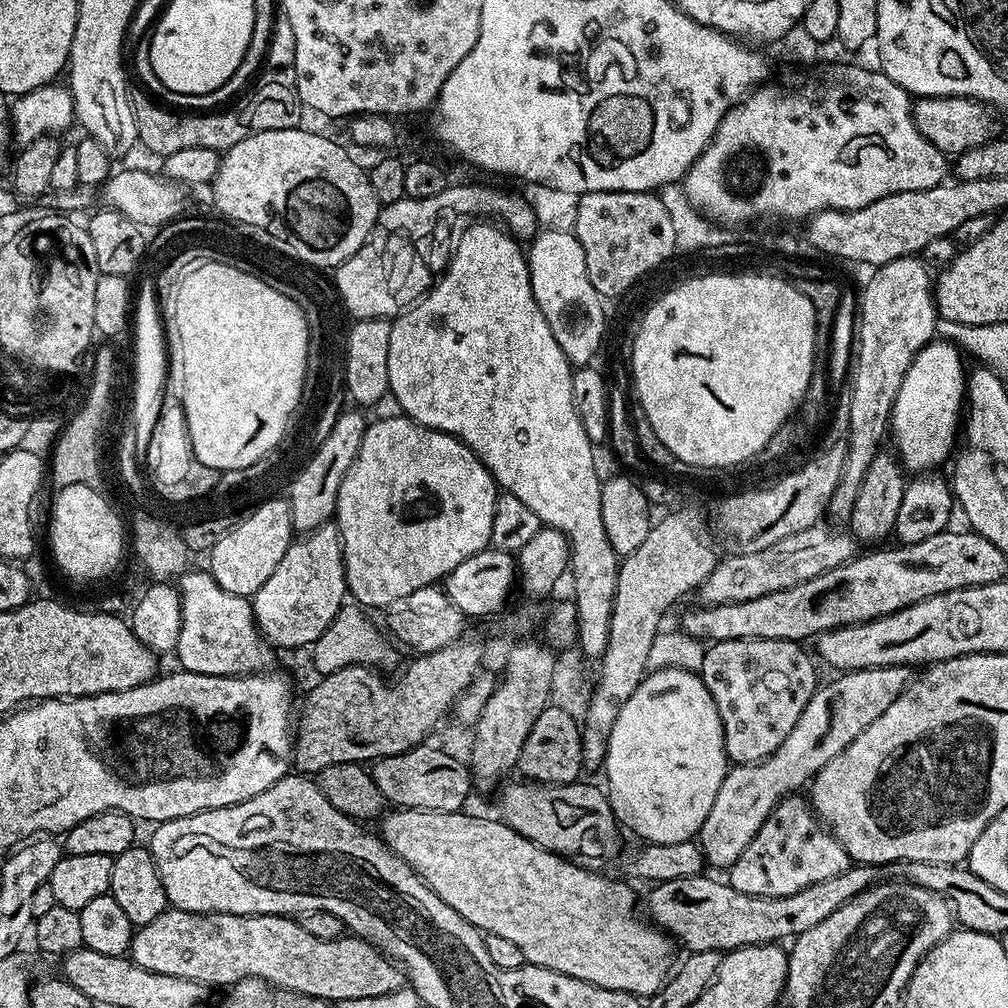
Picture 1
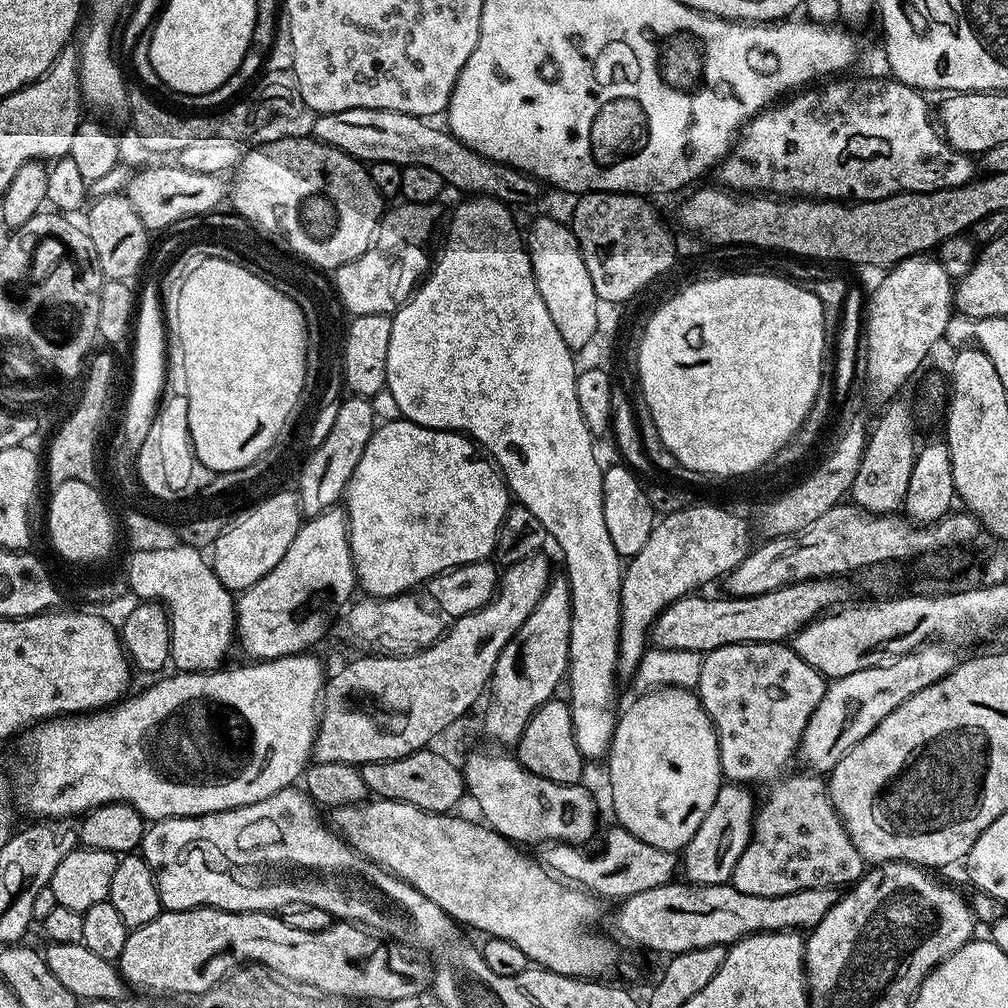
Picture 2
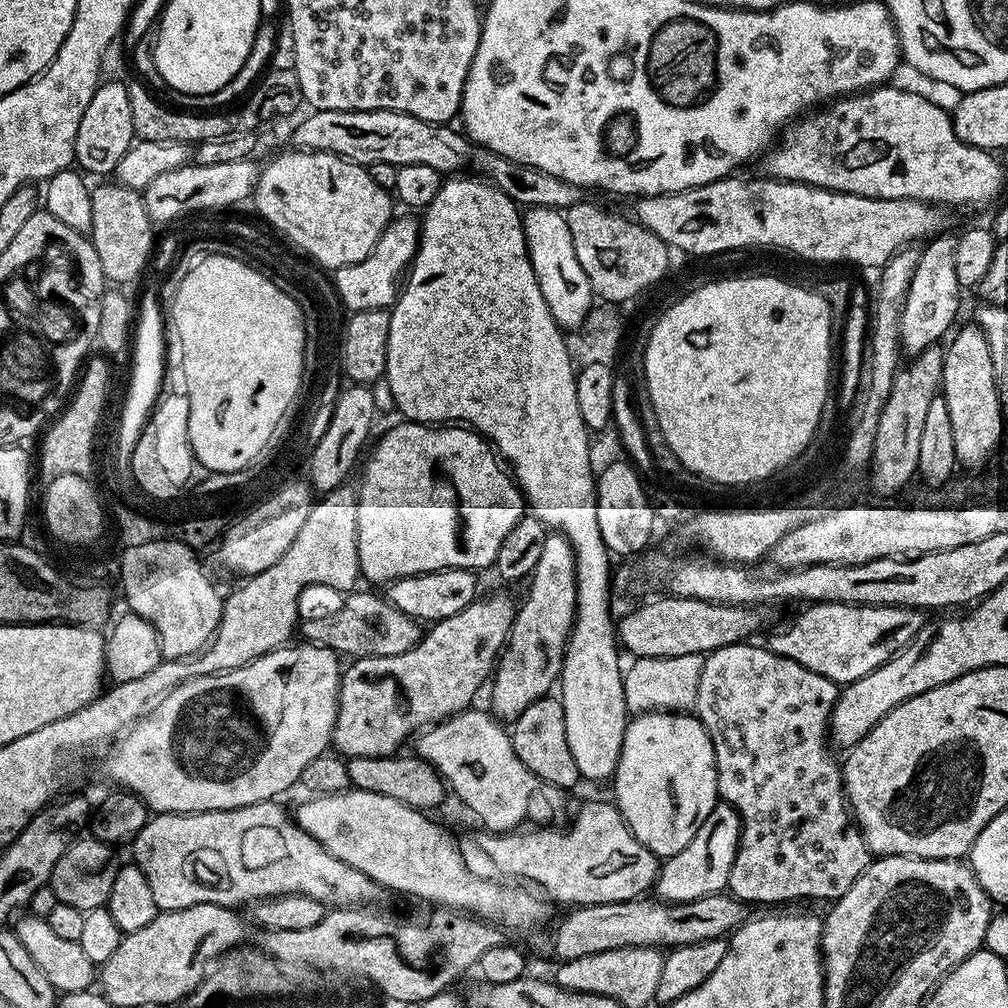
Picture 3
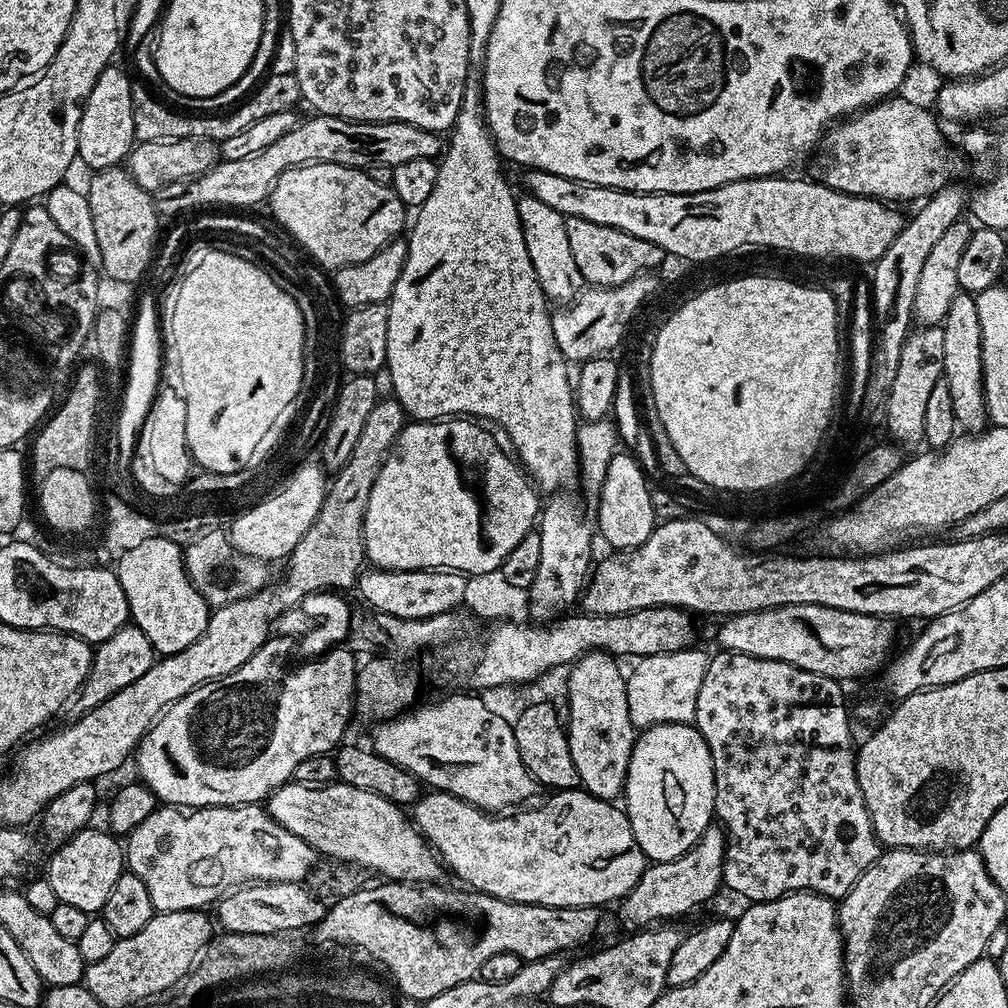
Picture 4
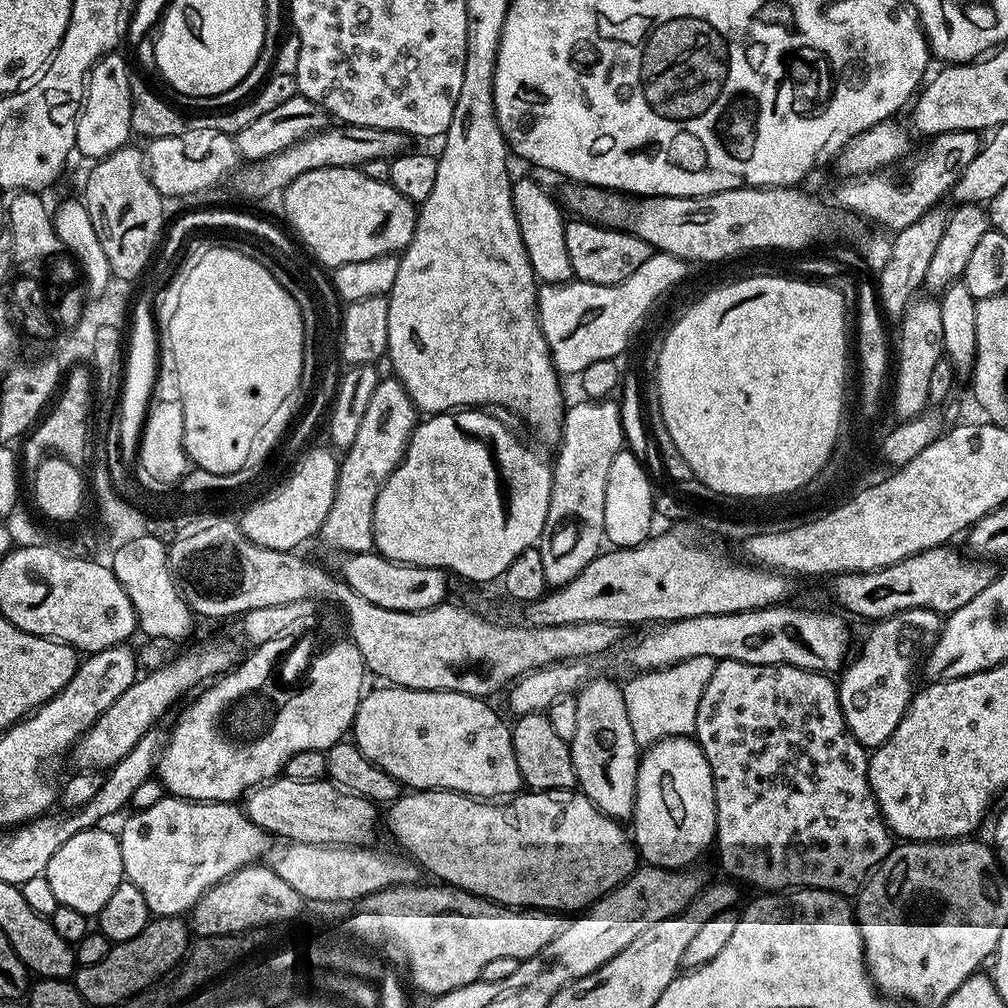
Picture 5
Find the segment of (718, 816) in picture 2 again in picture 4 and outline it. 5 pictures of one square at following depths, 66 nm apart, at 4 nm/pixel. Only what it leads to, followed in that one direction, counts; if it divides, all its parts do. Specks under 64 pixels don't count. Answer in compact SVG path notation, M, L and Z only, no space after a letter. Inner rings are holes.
M719 823L709 824L700 841L686 854L673 860L652 862L645 867L636 888L619 901L620 916L632 926L652 926L657 922L672 922L675 916L684 916L691 908L704 904L724 882L724 845L726 837Z

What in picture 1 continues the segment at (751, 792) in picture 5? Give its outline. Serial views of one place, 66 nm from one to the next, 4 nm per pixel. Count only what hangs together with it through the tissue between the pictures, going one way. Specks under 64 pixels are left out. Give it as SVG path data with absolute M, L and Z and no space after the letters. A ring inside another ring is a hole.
M758 638L757 640L718 640L709 643L704 649L699 675L718 706L718 718L724 731L724 749L729 761L737 764L757 764L776 752L778 746L794 730L806 702L816 692L816 668L810 657L804 653L805 645L795 640L775 640ZM800 794L785 796L780 805L766 818L766 822L762 822L750 846L746 846L746 850L742 850L742 854L734 861L732 867L727 869L726 883L730 887L742 890L742 894L782 898L786 894L798 894L798 890L806 890L806 886L814 886L814 882L822 882L822 878L834 878L834 874L842 874L842 870L850 867L844 847L820 823L820 818L813 812L811 803L802 797Z

